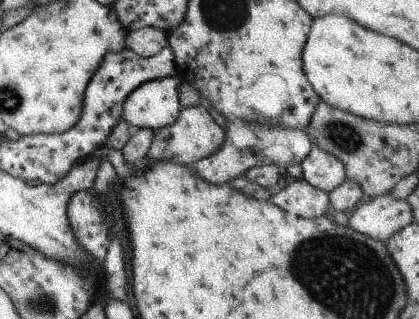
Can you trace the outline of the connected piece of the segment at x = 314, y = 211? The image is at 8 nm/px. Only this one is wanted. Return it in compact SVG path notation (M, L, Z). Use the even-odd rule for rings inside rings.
M289 179L282 190L274 189L268 201L290 215L308 219L328 215L328 193L312 188L306 180Z

